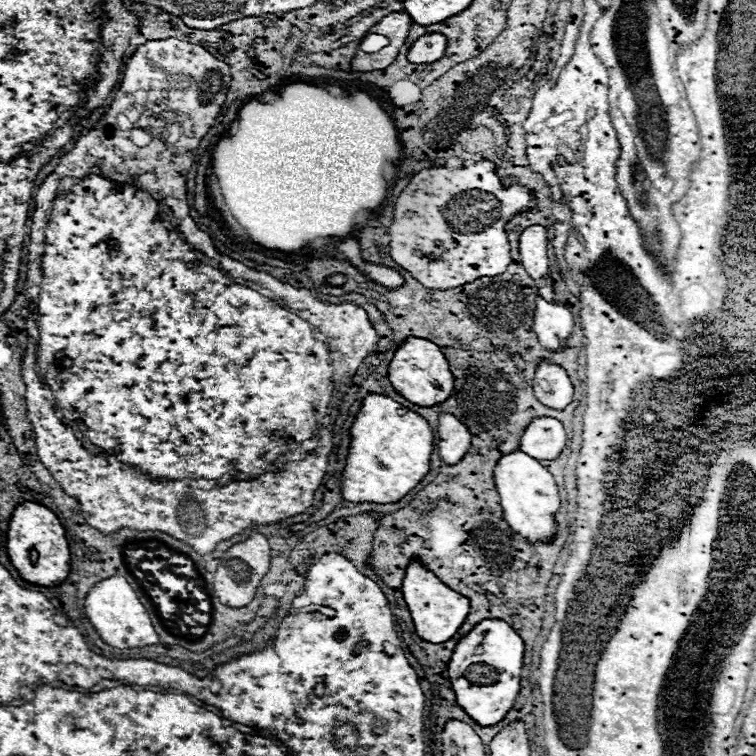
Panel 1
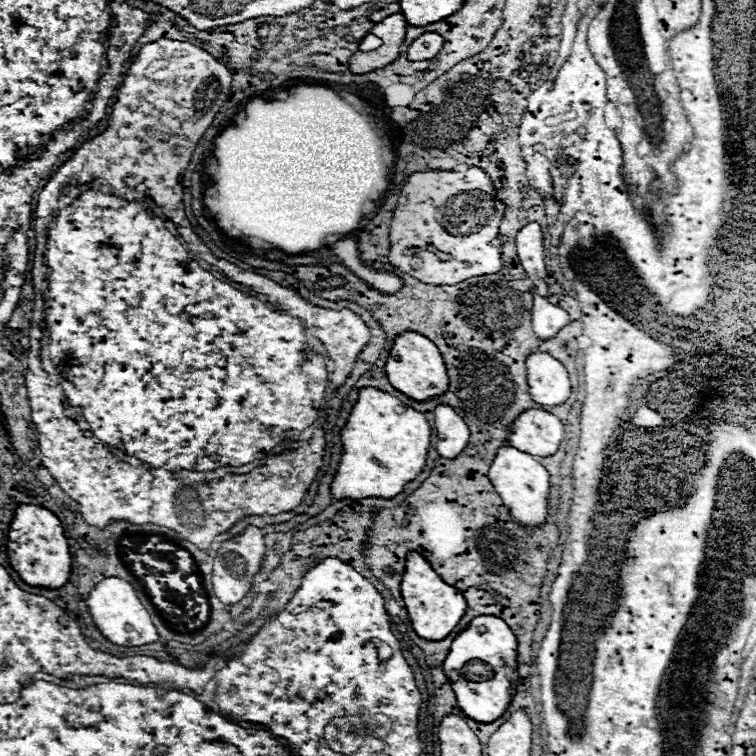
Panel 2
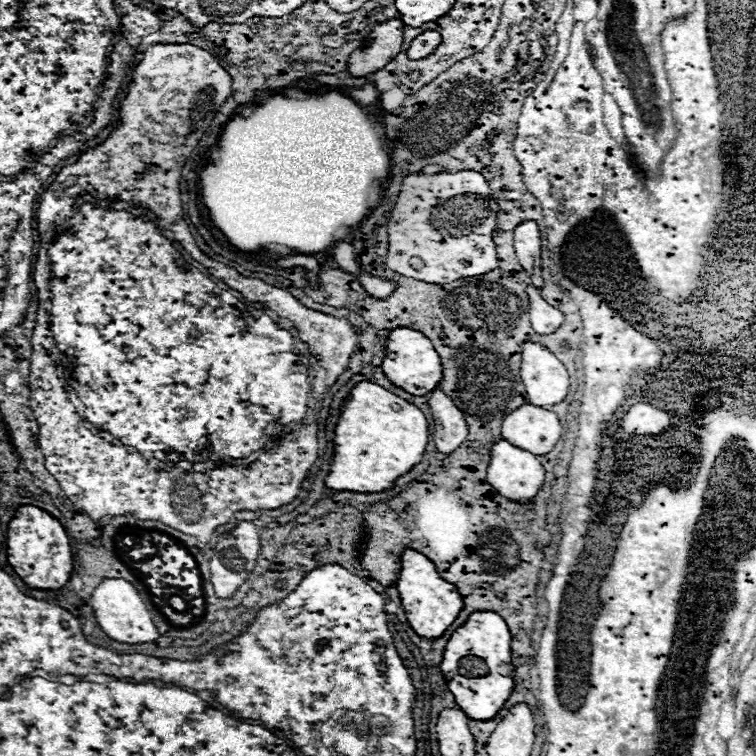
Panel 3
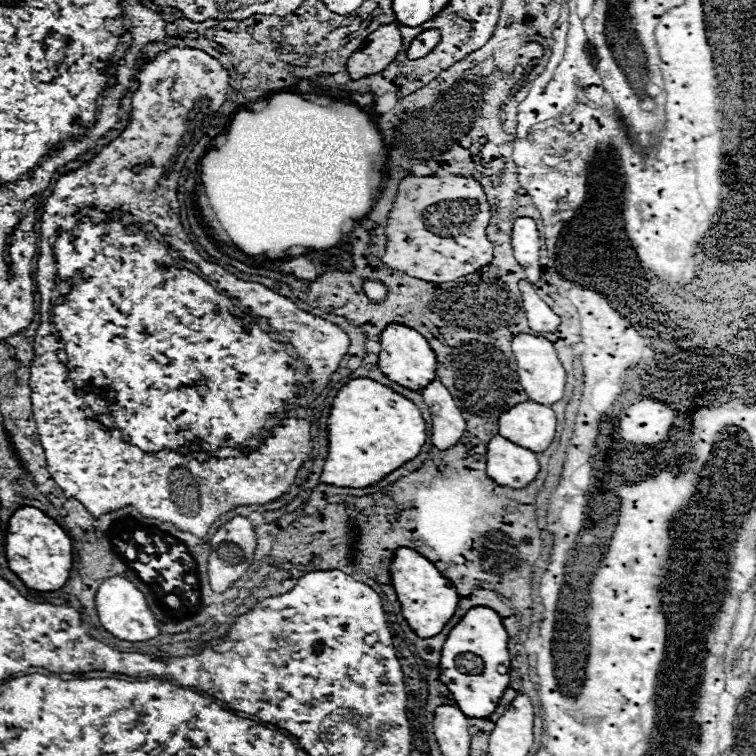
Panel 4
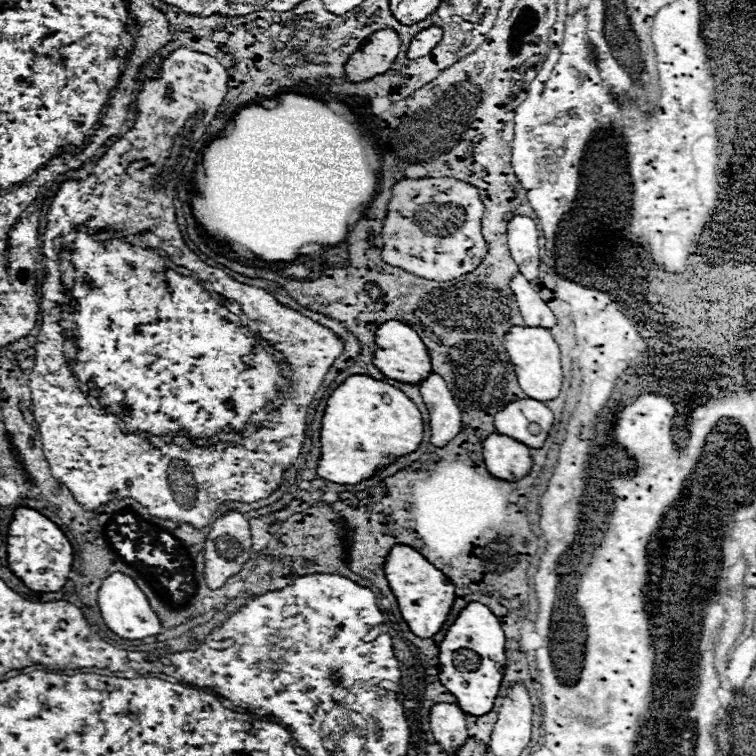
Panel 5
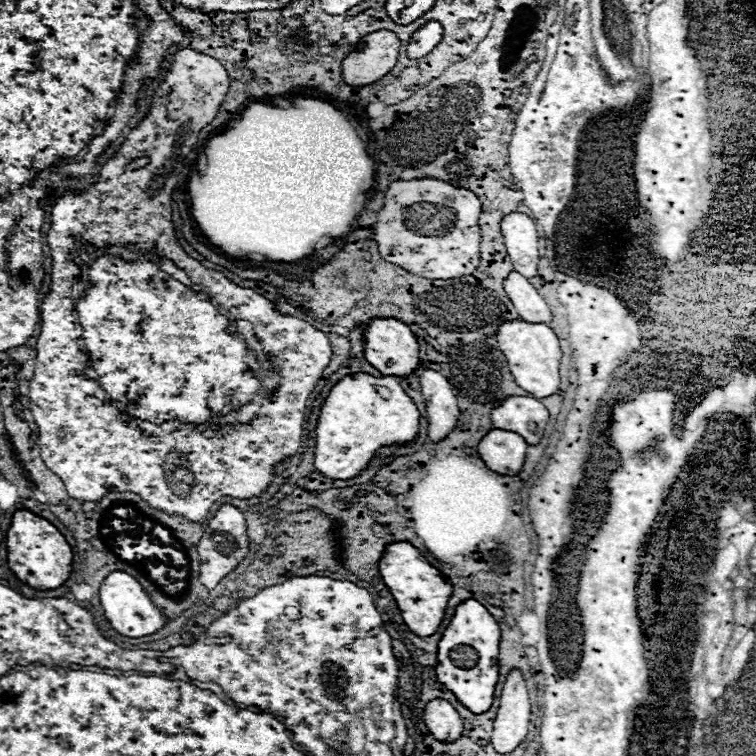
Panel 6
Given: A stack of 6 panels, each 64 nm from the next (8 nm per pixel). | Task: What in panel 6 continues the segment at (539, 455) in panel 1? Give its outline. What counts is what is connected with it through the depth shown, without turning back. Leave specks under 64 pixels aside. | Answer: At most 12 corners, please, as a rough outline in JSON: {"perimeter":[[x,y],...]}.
{"perimeter":[[508,396],[490,414],[494,428],[540,442],[548,416],[532,396]]}

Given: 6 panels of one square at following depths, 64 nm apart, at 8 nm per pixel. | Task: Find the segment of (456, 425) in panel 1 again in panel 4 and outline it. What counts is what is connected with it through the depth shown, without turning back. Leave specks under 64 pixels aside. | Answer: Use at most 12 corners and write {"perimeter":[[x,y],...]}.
{"perimeter":[[440,380],[422,390],[432,414],[432,444],[454,446],[466,422]]}

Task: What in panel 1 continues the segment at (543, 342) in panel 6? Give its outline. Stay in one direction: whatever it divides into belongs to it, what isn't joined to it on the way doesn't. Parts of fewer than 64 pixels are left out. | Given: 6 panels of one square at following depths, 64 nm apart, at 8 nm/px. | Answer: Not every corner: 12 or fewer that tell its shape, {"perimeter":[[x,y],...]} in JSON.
{"perimeter":[[544,358],[532,390],[538,402],[566,408],[574,386],[566,370]]}

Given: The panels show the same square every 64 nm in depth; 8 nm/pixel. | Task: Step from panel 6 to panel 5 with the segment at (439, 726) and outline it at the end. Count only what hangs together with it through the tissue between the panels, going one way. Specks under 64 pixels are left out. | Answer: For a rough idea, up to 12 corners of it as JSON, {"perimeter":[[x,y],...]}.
{"perimeter":[[456,704],[430,708],[430,730],[444,750],[468,738],[466,716]]}

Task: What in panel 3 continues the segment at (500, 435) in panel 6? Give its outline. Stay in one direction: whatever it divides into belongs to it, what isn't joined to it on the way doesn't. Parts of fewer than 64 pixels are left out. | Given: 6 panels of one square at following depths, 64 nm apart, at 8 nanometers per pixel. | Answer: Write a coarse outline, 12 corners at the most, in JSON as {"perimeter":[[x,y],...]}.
{"perimeter":[[498,440],[488,482],[508,498],[530,500],[544,468],[534,454]]}

